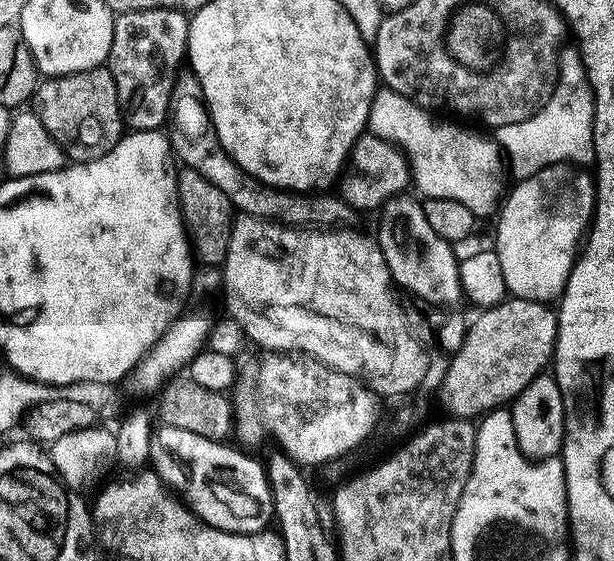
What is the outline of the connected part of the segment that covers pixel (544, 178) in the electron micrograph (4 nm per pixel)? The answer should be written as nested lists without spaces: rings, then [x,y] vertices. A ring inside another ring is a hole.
[[[556,163],[550,167],[539,169],[539,173],[535,173],[531,177],[514,182],[512,185],[513,192],[504,196],[503,202],[500,204],[499,213],[501,216],[497,219],[497,244],[495,250],[499,261],[503,265],[503,273],[505,274],[505,286],[510,296],[519,299],[534,299],[540,303],[549,303],[556,300],[561,292],[565,290],[567,281],[573,273],[573,264],[579,255],[579,244],[582,242],[583,236],[586,234],[587,228],[590,226],[591,220],[595,215],[595,208],[597,205],[597,185],[592,174],[589,175],[588,170],[582,169],[580,166],[572,163]]]

